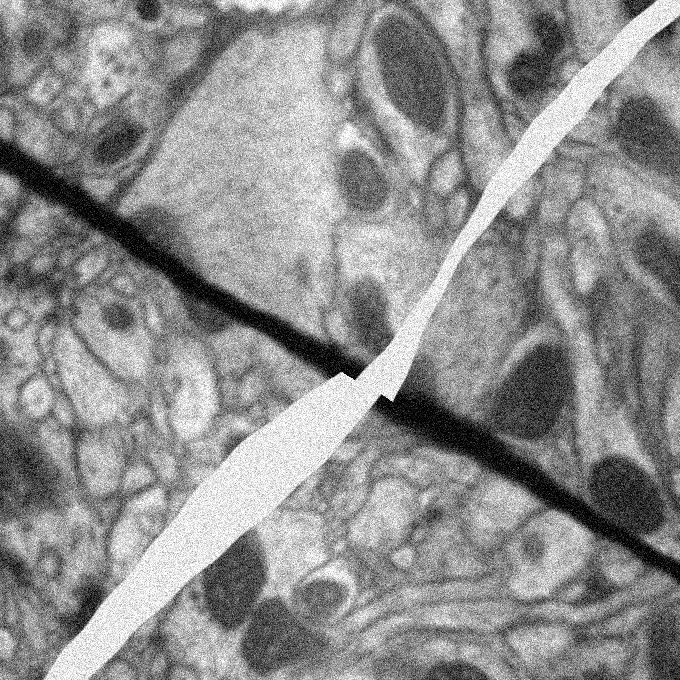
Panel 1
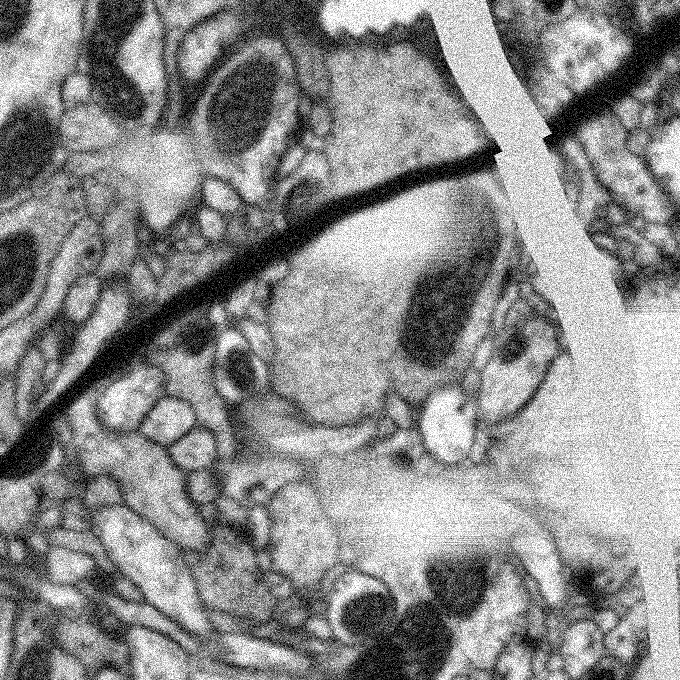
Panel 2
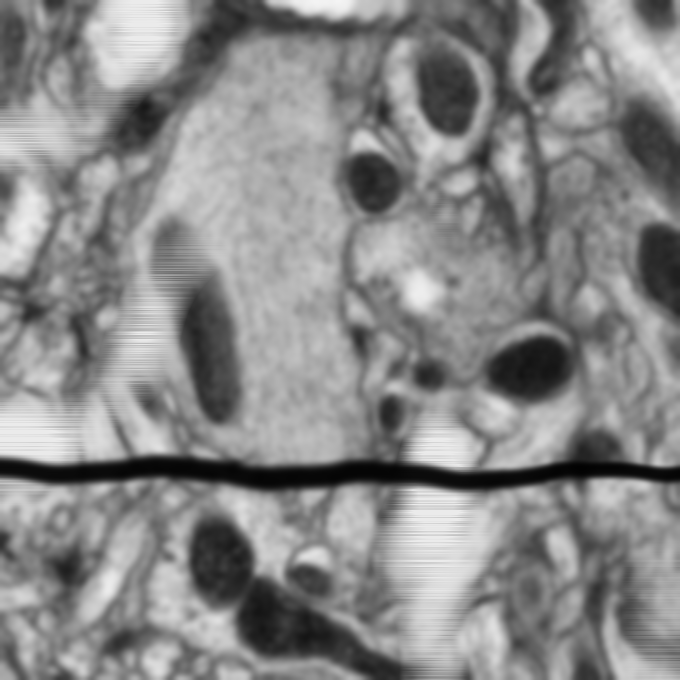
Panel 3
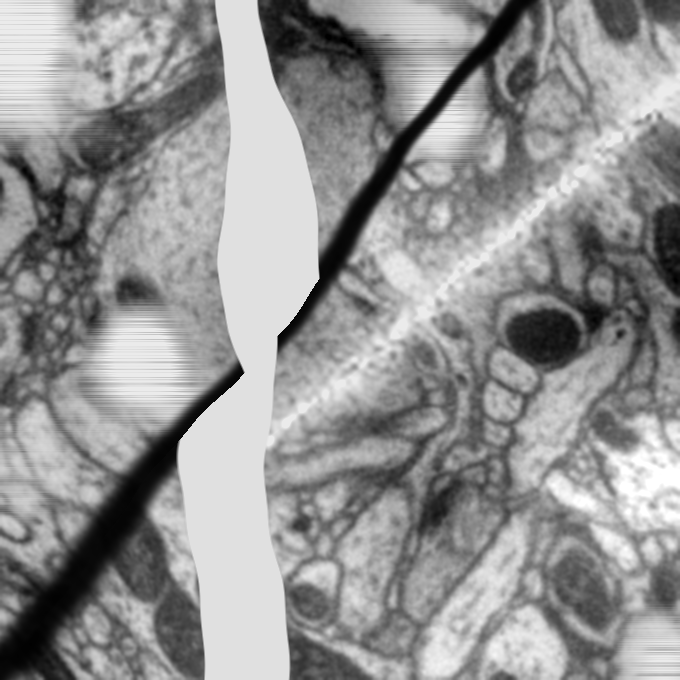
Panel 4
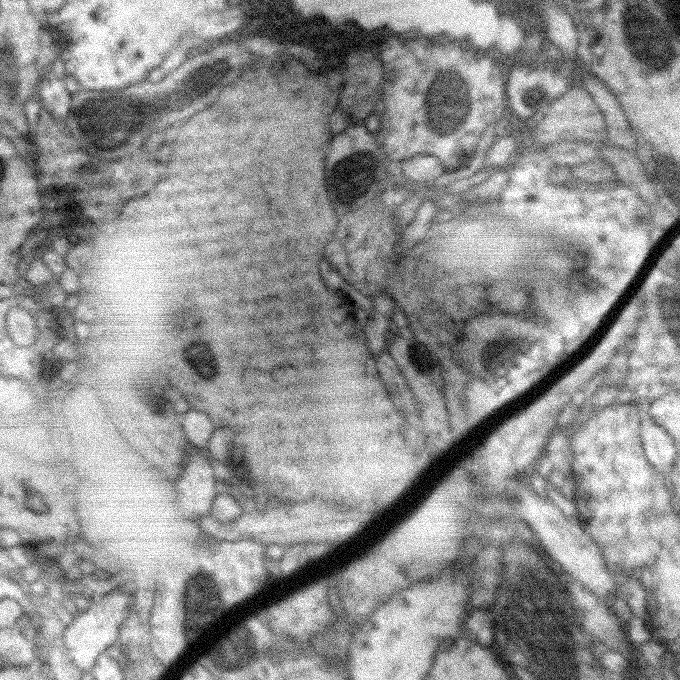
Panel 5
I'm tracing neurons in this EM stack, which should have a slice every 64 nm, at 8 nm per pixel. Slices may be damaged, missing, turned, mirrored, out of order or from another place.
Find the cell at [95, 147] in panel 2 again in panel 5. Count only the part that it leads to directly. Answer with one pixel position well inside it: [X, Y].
[575, 117]

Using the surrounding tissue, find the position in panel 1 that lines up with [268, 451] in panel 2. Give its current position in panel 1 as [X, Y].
[417, 446]

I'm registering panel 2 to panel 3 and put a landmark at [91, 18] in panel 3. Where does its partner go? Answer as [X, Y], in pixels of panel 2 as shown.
[627, 40]

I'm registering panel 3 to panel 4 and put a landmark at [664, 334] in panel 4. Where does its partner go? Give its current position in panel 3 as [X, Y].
[652, 351]

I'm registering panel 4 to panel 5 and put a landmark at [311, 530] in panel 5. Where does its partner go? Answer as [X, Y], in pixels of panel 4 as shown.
[348, 467]

